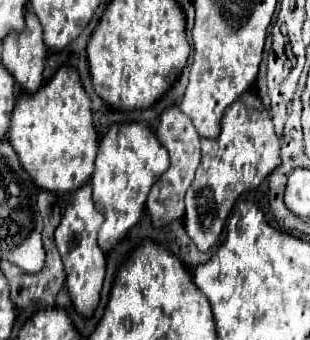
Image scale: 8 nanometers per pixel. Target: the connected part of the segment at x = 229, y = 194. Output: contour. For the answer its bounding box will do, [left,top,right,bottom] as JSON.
[183,93,281,251]

